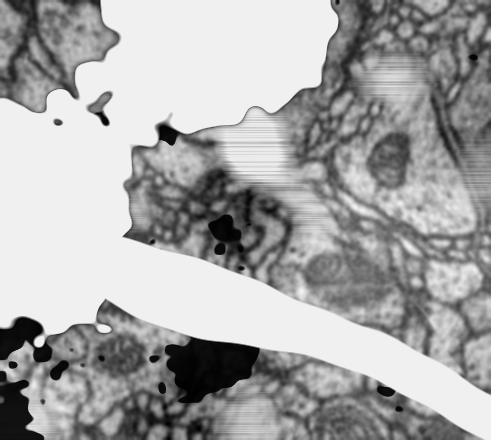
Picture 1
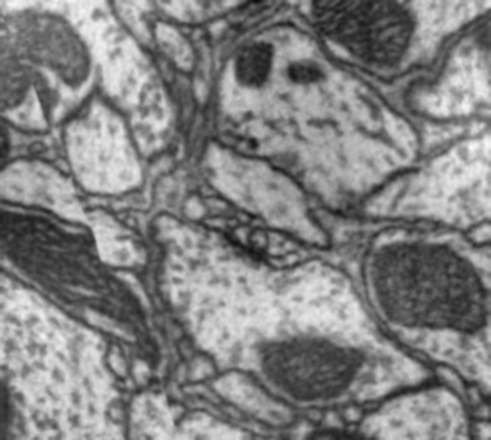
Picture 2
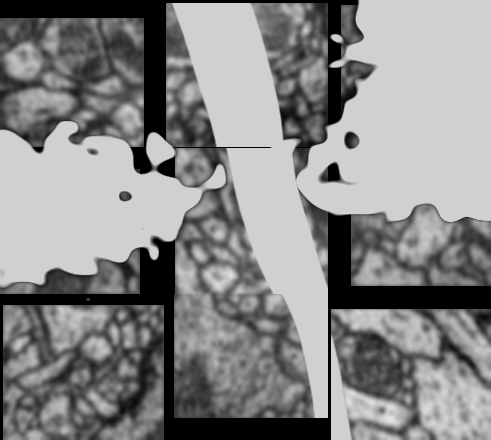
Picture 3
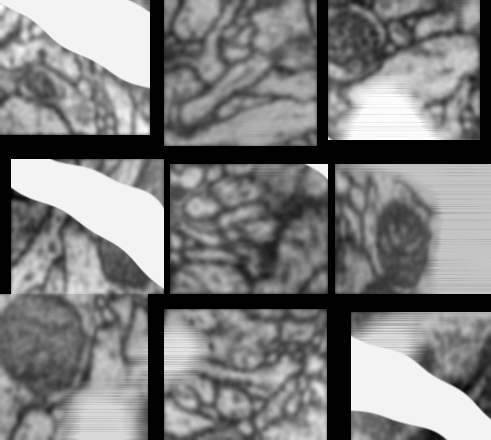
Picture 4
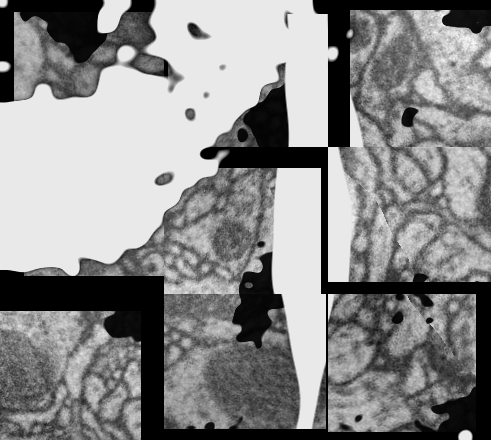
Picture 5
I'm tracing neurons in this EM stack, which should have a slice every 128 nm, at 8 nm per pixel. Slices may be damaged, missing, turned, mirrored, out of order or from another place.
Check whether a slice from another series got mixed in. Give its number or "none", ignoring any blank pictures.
2

